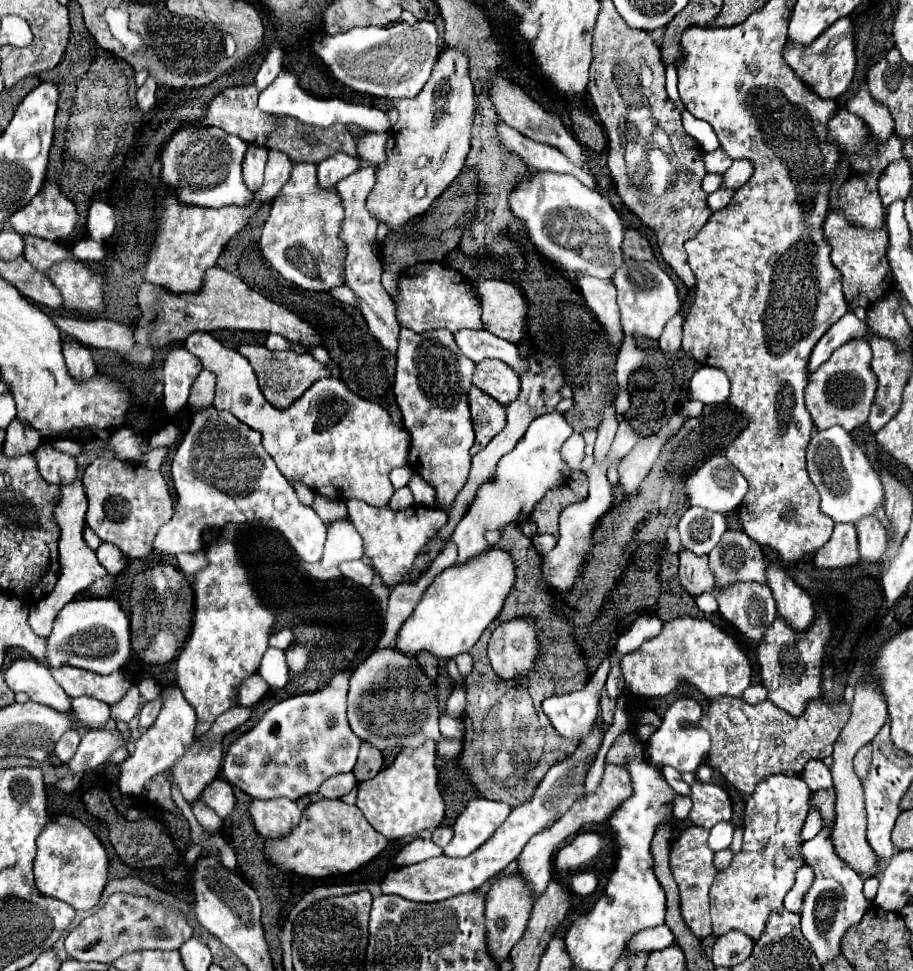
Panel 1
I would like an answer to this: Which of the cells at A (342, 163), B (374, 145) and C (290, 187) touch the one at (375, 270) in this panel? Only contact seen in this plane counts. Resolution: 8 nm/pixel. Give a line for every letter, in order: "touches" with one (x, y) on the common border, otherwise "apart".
A: touches (348, 175)
B: touches (369, 164)
C: touches (339, 232)

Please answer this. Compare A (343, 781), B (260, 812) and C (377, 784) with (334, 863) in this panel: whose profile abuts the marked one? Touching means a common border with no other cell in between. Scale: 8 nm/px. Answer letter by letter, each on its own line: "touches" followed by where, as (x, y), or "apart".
A: touches (332, 798)
B: touches (289, 832)
C: touches (371, 825)

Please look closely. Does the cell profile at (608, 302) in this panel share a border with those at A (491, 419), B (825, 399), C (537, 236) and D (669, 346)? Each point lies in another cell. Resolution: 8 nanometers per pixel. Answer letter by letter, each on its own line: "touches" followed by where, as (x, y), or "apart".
A: apart
B: apart
C: touches (592, 275)
D: apart

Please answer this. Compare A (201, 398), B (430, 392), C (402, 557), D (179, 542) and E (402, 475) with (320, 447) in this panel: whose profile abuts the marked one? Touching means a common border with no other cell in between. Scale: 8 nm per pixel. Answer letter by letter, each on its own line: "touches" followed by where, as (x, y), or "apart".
A: touches (215, 382)
B: touches (410, 443)
C: touches (366, 503)
D: touches (261, 440)
E: touches (391, 472)

